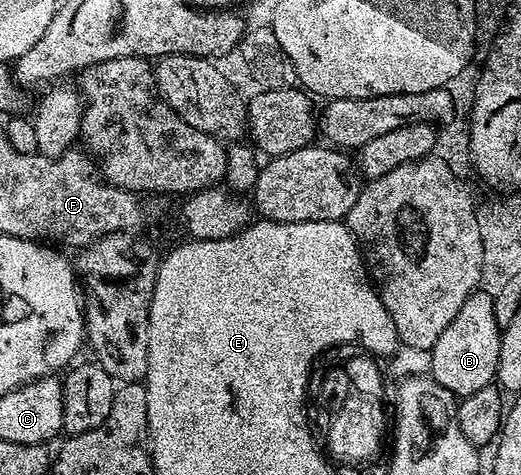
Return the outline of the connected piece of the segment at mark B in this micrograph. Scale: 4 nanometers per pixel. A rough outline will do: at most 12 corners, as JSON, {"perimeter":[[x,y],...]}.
{"perimeter":[[474,292],[433,344],[430,375],[455,396],[497,377],[493,297]]}

